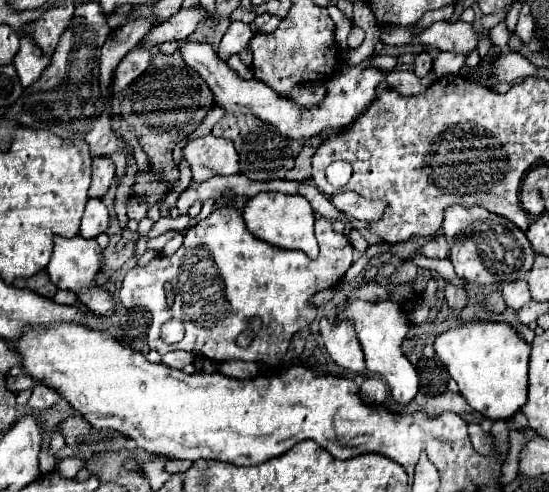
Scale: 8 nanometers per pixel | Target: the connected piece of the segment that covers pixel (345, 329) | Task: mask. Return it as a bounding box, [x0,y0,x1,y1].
[321,318,365,370]

